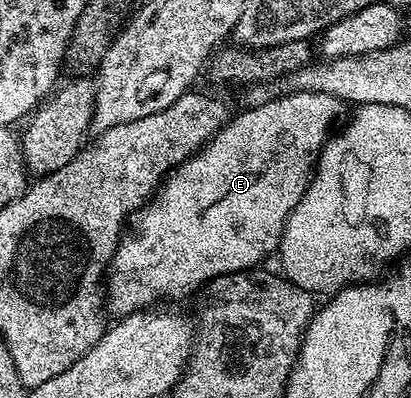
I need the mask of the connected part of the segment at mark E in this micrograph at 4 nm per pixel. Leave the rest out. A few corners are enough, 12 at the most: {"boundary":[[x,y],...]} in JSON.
{"boundary":[[344,102],[243,108],[130,218],[121,319],[261,266]]}

